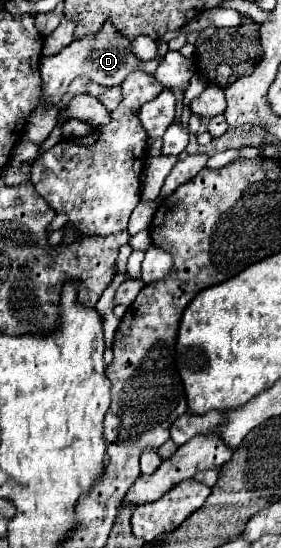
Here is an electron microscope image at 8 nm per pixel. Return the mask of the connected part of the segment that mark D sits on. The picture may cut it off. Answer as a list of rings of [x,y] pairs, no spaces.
[[[105,22],[101,30],[93,34],[93,38],[73,38],[73,42],[67,44],[61,52],[41,62],[41,80],[43,80],[43,90],[47,94],[47,100],[57,102],[65,94],[71,80],[75,80],[77,76],[87,76],[101,86],[121,86],[123,78],[127,78],[131,72],[141,70],[147,74],[155,74],[157,62],[155,60],[143,62],[131,52],[131,46],[133,46],[133,40],[121,38],[121,34],[117,34],[117,30],[113,30],[109,22]]]

